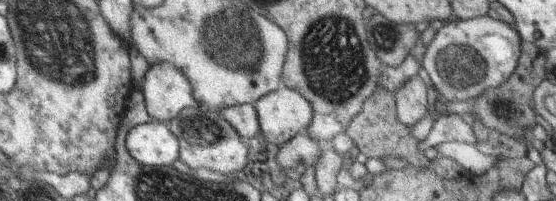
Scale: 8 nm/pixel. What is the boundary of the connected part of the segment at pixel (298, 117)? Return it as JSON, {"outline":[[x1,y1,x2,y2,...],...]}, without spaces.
{"outline":[[281,85,253,104,265,140,282,147,301,131,307,132,314,110,295,90]]}

